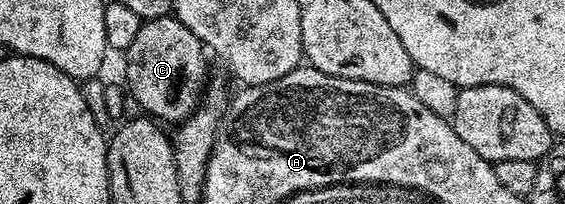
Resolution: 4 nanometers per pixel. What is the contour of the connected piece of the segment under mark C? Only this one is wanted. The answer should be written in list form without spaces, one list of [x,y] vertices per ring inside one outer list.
[[[161,17],[143,21],[132,47],[124,50],[126,57],[125,88],[136,97],[143,114],[159,122],[181,123],[194,114],[208,85],[206,77],[207,50],[202,41],[184,27],[177,17]]]

